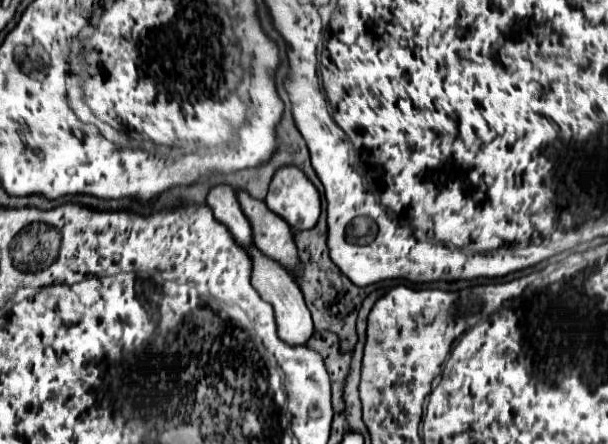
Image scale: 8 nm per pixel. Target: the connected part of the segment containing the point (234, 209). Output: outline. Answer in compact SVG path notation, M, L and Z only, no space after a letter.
M218 184L214 186L208 196L206 202L212 206L214 216L226 224L226 228L230 230L230 234L234 236L234 240L244 248L252 244L252 228L250 222L246 220L246 216L242 214L242 208L236 200L236 192L228 186L228 184Z

